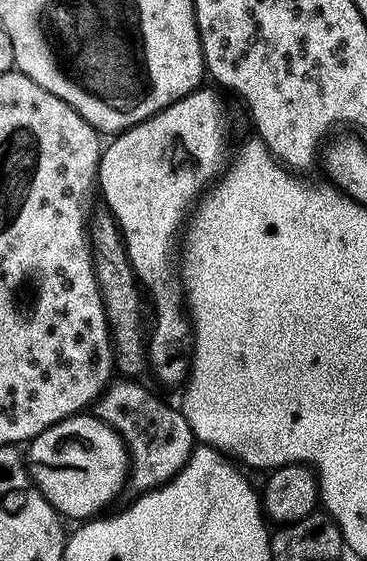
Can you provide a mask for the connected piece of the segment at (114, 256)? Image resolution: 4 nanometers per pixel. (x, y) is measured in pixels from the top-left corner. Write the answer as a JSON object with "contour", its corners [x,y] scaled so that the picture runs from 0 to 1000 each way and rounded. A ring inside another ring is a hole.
{"contour":[[[289,371],[253,376],[243,387],[240,406],[240,435],[251,444],[251,462],[259,471],[259,492],[270,503],[272,526],[281,531],[283,554],[292,560],[297,588],[305,594],[308,611],[308,643],[319,661],[343,674],[376,674],[395,660],[401,661],[401,604],[403,578],[392,574],[387,560],[387,526],[381,506],[371,501],[371,488],[362,485],[360,474],[351,471],[349,447],[338,439],[338,426],[327,417],[305,381]]]}

